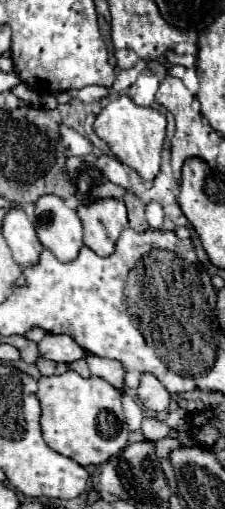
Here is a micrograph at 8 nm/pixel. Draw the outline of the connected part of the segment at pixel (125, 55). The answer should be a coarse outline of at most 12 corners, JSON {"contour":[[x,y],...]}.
{"contour":[[129,49],[117,51],[117,65],[131,69],[139,61]]}

